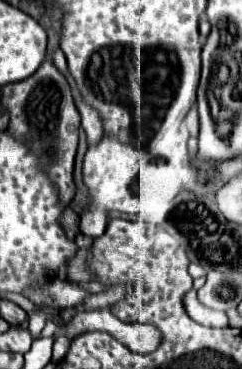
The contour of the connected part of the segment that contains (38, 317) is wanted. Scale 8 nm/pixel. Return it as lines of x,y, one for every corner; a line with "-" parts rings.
33,313
33,315
29,315
29,327
27,329
29,329
29,333
31,333
33,339
39,337
39,333
45,327
47,321
49,321
49,315
47,313

